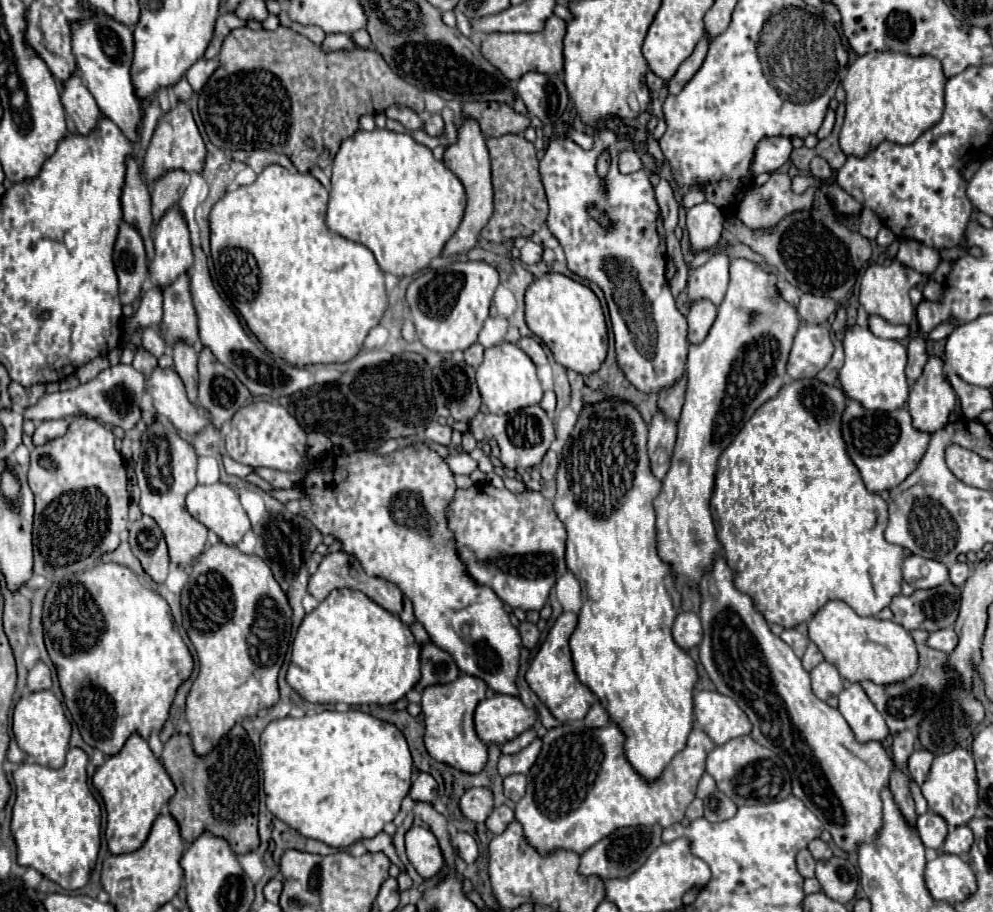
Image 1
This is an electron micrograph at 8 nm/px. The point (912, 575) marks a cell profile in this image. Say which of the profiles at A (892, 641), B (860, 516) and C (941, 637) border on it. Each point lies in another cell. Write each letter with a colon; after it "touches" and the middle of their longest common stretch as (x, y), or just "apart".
A: apart
B: touches (901, 568)
C: apart

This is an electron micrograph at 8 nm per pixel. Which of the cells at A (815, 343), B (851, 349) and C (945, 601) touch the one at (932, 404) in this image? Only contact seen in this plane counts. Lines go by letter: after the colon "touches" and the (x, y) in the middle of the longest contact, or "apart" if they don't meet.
A: apart
B: touches (908, 396)
C: apart

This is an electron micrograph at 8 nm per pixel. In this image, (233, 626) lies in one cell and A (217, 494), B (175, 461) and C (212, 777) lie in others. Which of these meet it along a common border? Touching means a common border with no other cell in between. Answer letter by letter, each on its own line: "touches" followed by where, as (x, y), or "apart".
A: touches (227, 544)
B: touches (199, 556)
C: touches (214, 747)

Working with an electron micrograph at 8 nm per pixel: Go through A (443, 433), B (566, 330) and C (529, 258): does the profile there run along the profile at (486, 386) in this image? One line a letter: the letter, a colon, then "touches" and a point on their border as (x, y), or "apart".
A: apart
B: apart
C: apart

